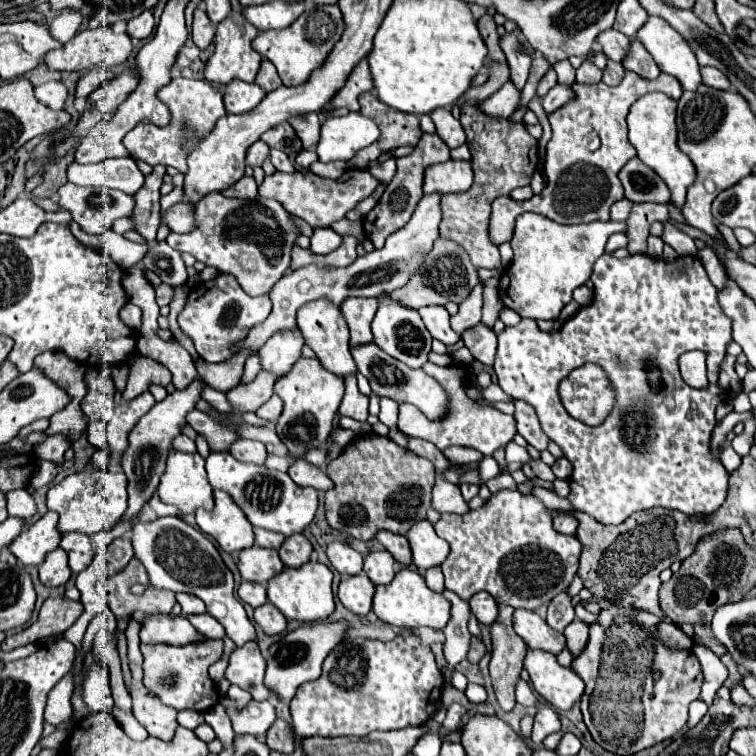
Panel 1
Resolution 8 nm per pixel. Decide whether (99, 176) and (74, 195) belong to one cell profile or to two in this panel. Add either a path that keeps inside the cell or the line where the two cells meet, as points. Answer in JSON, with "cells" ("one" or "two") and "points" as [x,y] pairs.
{"cells":"two","points":[[68,181],[77,186],[121,190],[121,192],[125,192],[125,194],[133,197]]}

